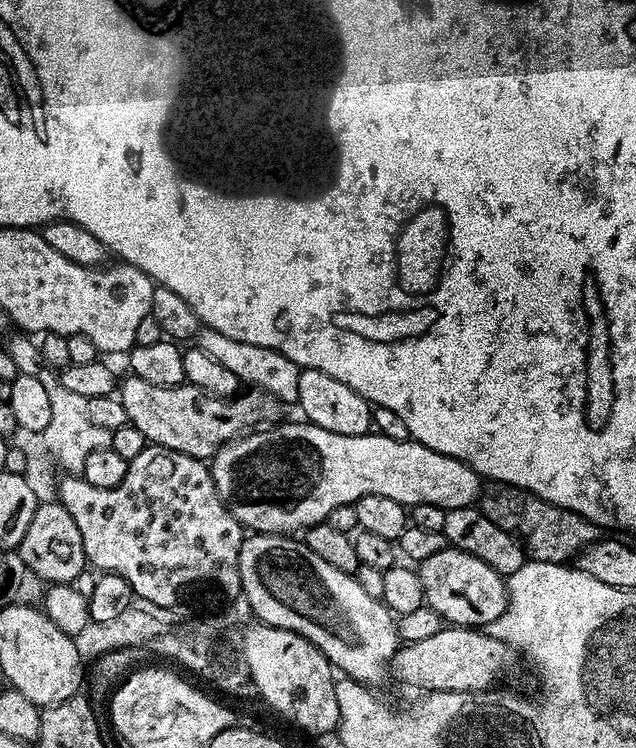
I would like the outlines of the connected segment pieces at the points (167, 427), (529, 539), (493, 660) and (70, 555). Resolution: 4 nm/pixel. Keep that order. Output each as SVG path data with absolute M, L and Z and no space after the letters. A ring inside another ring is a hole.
M125 376L119 385L118 395L122 406L126 406L128 423L142 430L149 442L205 462L211 461L220 447L237 436L269 423L270 397L266 392L244 390L225 398L206 394L187 382L178 386L154 386L137 376Z
M489 483L481 491L478 507L482 514L486 514L486 518L490 518L490 522L494 522L494 526L526 542L527 555L534 560L568 564L598 539L596 524L582 514L569 508L560 508L524 488L515 488L513 484Z
M445 626L431 638L419 642L401 643L397 648L392 667L393 677L397 676L404 684L412 688L421 688L421 693L430 692L486 692L493 687L495 680L500 680L516 664L517 653L506 642L494 638L486 630L465 628L463 626Z
M59 502L37 503L34 519L26 529L26 538L22 538L18 551L25 569L31 575L33 572L40 580L48 580L49 585L72 584L78 574L86 571L82 533L74 523L74 518L70 518L70 514Z

